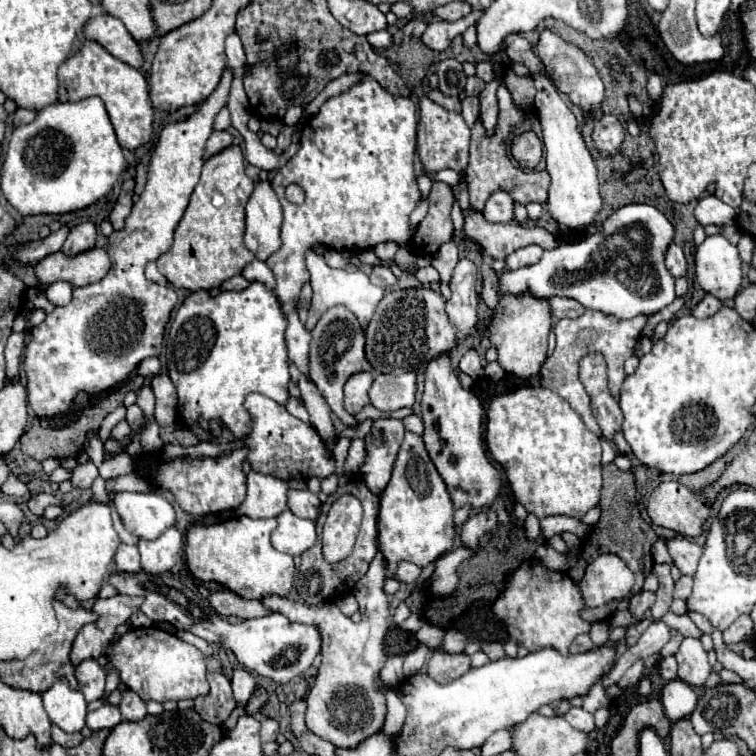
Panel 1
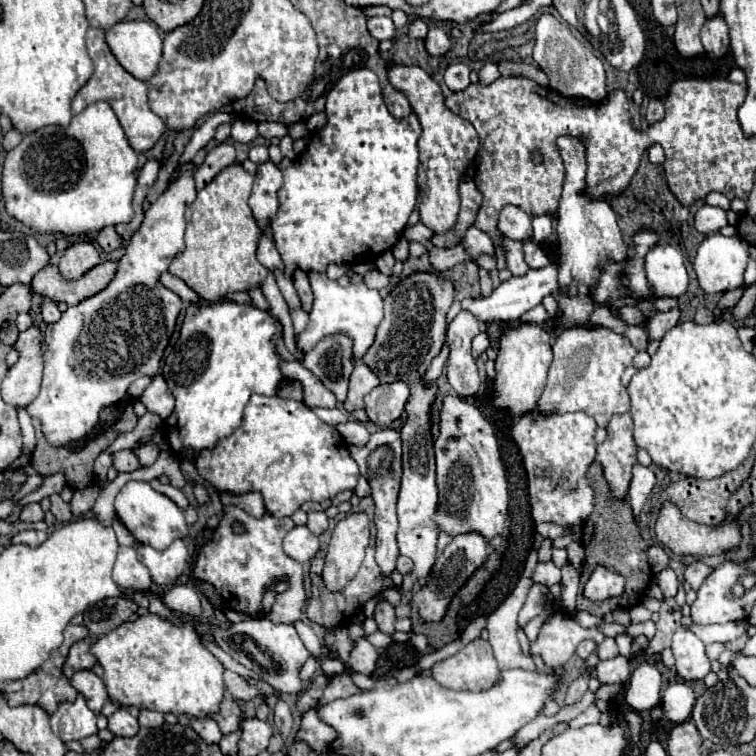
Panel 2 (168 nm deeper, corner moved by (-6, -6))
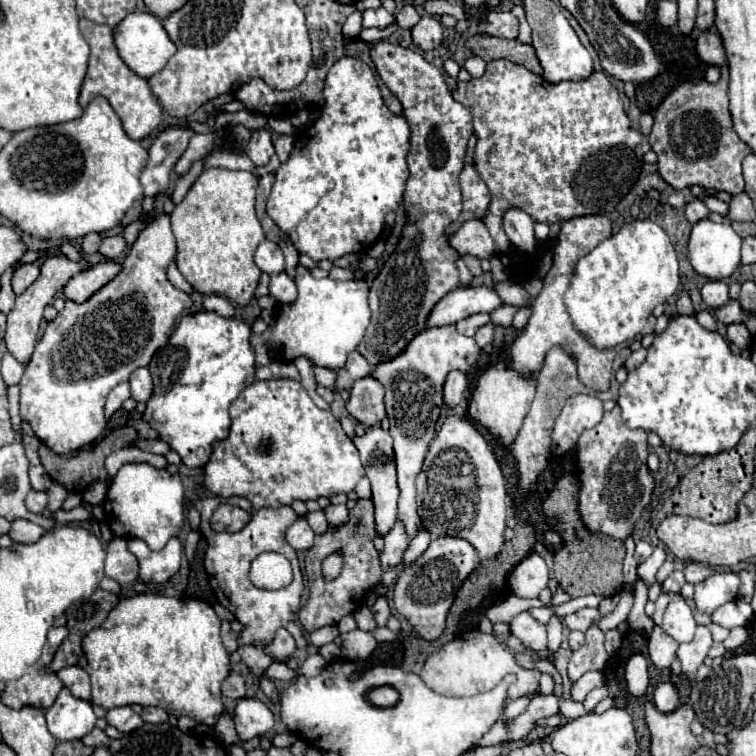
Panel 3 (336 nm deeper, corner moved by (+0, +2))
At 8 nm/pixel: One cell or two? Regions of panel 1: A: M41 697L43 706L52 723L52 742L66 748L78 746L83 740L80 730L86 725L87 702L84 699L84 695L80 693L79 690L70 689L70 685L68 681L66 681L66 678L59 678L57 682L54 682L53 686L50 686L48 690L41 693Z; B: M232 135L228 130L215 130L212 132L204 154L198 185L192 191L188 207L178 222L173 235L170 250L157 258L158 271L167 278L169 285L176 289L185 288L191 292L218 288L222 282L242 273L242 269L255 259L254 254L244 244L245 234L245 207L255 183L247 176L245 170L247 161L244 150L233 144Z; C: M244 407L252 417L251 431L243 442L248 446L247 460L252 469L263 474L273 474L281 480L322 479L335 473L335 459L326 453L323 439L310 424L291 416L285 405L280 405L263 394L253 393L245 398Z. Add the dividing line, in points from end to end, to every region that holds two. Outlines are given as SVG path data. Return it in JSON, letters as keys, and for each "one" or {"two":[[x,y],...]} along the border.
{"A":{"two":[[52,724],[57,725],[66,732],[80,732]]},"B":{"two":[[232,144],[227,145],[205,159]]},"C":"one"}

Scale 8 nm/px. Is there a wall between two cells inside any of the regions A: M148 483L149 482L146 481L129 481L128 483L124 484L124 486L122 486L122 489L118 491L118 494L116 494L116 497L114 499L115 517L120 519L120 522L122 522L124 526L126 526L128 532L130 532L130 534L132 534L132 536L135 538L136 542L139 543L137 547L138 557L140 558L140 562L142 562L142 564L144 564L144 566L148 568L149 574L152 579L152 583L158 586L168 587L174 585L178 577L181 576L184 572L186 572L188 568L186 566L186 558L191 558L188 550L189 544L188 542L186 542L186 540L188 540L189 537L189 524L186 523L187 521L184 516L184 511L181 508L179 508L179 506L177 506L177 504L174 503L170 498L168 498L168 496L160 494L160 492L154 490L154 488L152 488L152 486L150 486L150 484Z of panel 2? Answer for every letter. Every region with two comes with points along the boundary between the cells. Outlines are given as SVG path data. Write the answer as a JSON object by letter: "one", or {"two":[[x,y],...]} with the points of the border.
{"A":{"two":[[185,540],[177,538],[167,548],[162,550],[158,550],[148,544],[139,545]]}}

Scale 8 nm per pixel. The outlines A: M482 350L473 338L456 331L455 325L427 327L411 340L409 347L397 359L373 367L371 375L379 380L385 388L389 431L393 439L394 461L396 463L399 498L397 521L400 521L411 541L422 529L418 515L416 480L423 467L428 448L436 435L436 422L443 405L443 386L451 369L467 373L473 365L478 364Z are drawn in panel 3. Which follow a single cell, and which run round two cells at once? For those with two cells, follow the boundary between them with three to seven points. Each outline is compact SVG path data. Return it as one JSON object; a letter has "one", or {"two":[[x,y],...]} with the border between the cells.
{"A":"one"}

